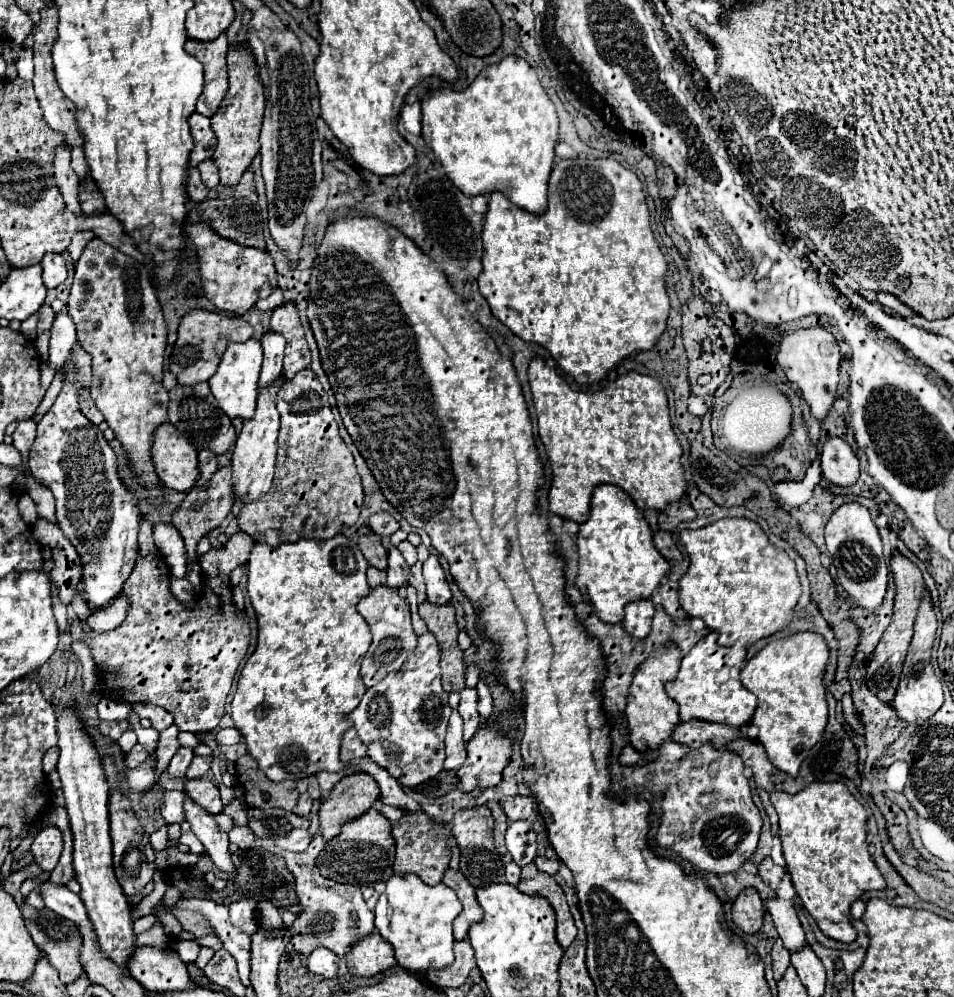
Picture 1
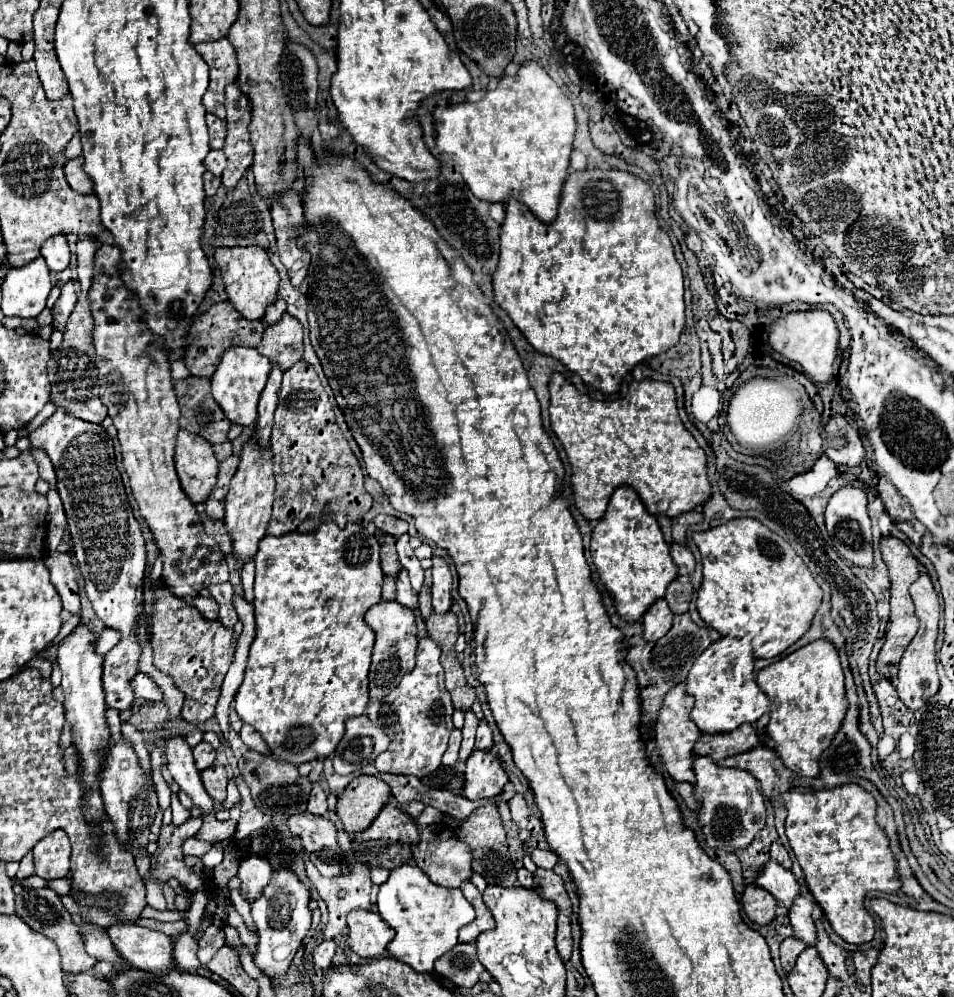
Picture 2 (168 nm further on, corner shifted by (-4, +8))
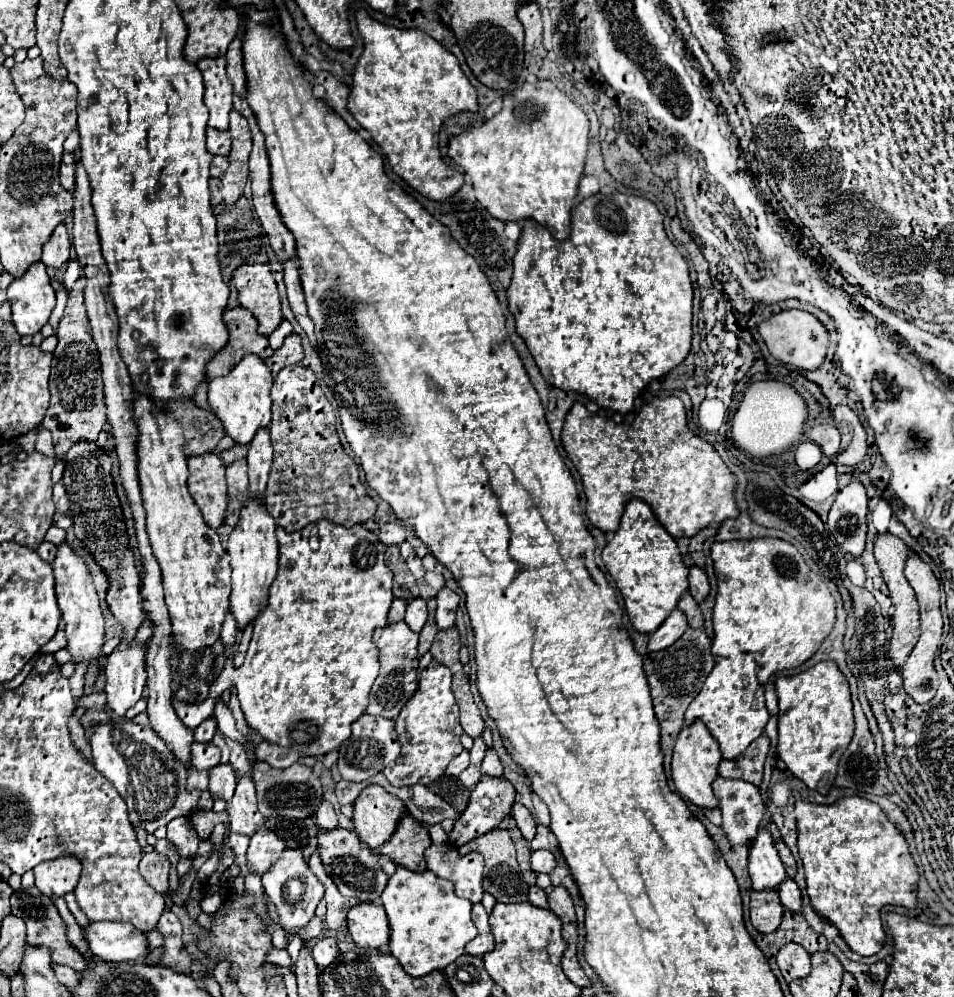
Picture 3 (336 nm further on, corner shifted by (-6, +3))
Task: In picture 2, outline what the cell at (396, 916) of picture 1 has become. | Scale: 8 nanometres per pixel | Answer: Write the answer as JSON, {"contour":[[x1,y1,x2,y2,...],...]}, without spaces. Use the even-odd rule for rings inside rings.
{"contour":[[404,864,390,872,390,878,378,892,378,912,396,930,388,952,418,972,432,972,434,962,456,946,458,928,474,918,472,904,466,902,458,888,432,884,416,864]]}

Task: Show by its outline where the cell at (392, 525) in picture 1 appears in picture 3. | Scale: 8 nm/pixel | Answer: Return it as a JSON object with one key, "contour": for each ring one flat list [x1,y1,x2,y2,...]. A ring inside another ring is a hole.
{"contour":[[388,523,380,529,380,541,384,545,400,545,406,541,406,527,400,523]]}

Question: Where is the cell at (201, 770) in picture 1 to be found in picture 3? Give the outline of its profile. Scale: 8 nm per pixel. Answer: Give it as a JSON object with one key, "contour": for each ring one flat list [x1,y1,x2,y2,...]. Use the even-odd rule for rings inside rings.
{"contour":[[192,743,190,747,192,753,192,767,196,767,198,771,204,769,212,769,220,763,220,749,214,743]]}

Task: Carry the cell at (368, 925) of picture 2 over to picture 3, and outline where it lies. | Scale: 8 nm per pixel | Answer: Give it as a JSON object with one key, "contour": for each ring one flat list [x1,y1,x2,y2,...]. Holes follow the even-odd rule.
{"contour":[[358,903,348,911,348,931,354,943,368,951,378,951,388,945,390,927,386,911,376,903]]}

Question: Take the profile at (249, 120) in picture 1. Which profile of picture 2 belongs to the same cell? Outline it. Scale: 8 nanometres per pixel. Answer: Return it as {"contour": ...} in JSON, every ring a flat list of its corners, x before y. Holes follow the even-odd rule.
{"contour":[[238,80,226,86,226,124,228,136,224,142,224,154,228,158,228,166,222,172,222,184,226,188,234,188,238,180,244,176,248,166,252,164,252,144,250,144,250,102,242,94]]}

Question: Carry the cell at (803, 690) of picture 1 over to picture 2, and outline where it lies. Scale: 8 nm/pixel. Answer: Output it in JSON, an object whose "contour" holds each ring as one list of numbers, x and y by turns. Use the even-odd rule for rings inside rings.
{"contour":[[824,638,808,642,782,660,762,668,756,682,770,698,770,722,766,732,774,740,774,750,784,766,800,776,816,776,818,758,828,748,832,734,836,734,846,714,844,674,836,646]]}

